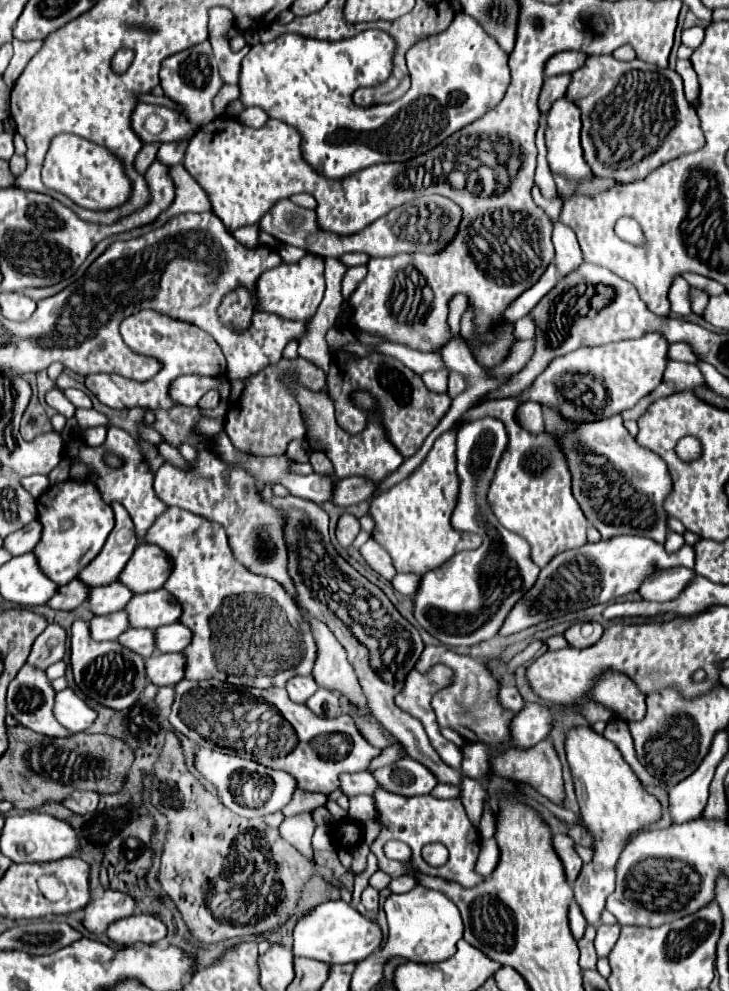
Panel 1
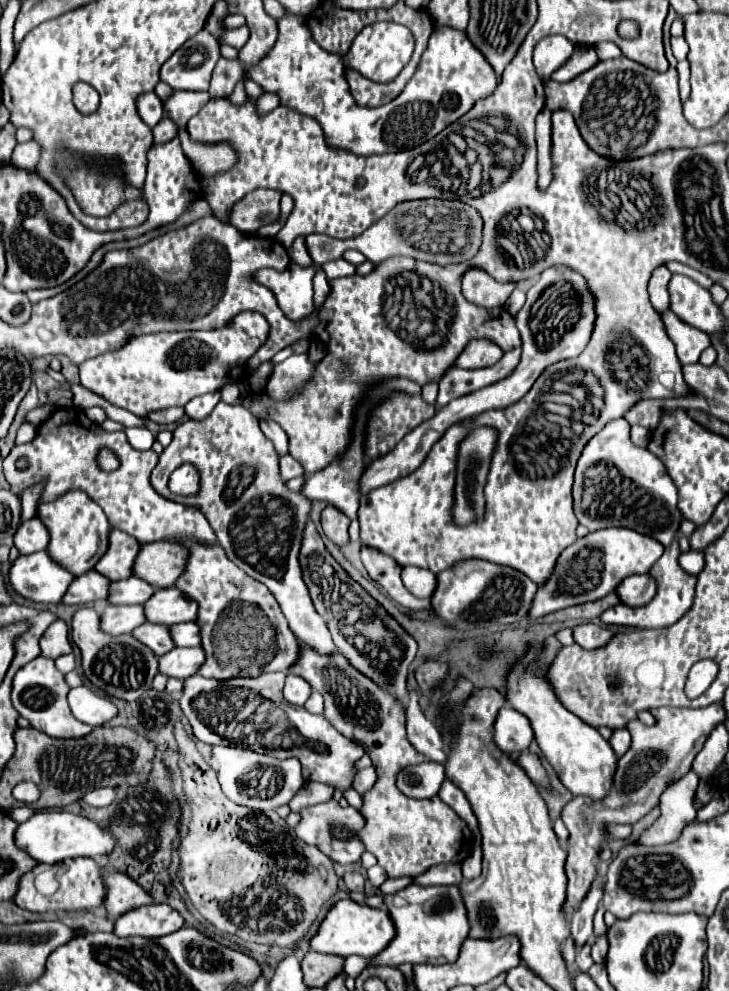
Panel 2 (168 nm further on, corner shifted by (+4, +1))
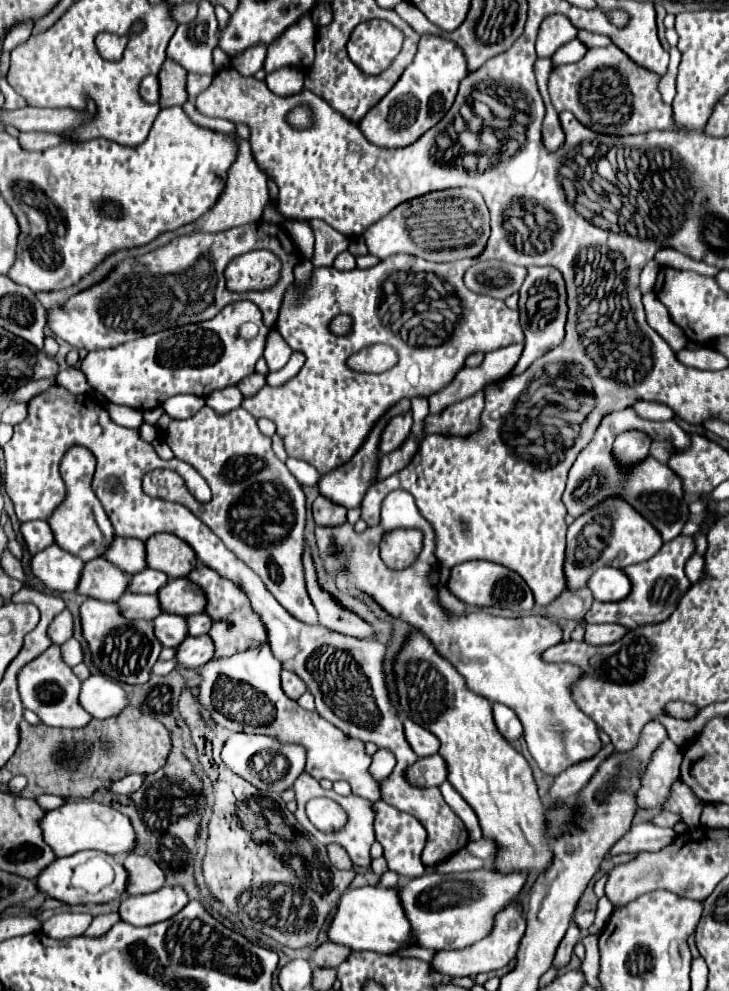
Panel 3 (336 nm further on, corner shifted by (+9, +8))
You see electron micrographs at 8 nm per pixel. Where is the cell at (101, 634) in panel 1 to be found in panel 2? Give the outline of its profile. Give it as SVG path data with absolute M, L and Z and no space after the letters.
M106 606L100 614L100 626L106 634L130 634L134 628L144 624L142 606Z

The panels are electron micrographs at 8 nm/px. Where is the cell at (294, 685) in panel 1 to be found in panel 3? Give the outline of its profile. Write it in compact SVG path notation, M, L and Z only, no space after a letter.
M287 669L281 671L281 685L283 685L285 695L291 697L291 699L295 699L295 701L307 691L305 683L303 683L295 673L291 673L291 671L287 671Z

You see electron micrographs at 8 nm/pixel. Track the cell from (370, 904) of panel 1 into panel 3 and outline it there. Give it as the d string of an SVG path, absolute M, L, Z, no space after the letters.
M331 843L331 845L327 845L327 851L329 851L331 863L333 863L337 869L349 869L349 867L353 867L353 863L351 863L347 851L345 851L341 845Z

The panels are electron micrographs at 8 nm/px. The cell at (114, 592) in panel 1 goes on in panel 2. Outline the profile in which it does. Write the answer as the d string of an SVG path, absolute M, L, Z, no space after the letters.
M130 576L126 580L118 580L110 584L110 596L106 598L108 604L144 604L154 594L148 582Z

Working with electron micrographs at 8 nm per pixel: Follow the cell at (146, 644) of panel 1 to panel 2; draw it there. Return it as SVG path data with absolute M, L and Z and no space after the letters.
M144 622L144 624L138 626L132 634L134 634L134 638L138 638L144 646L150 646L150 650L154 650L154 654L156 654L158 658L160 658L162 654L166 654L168 650L174 648L174 642L172 642L170 632L168 632L166 626Z

